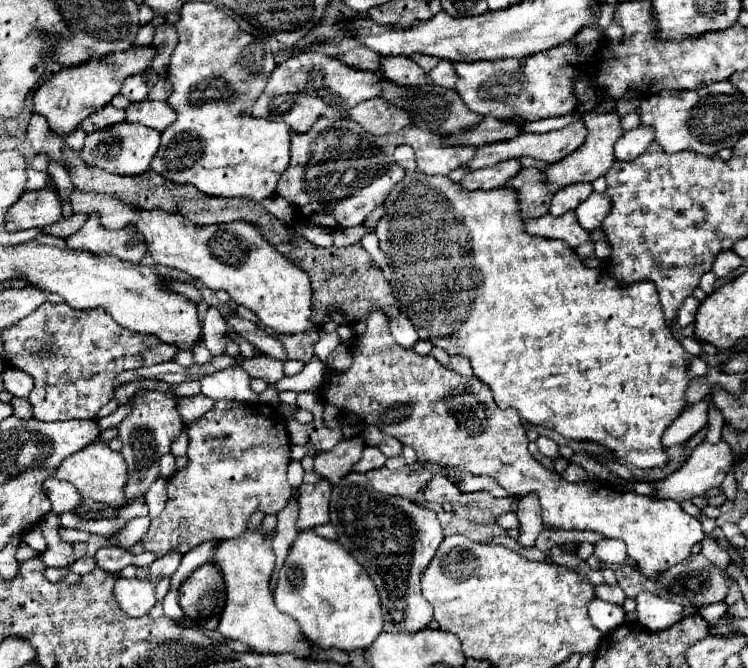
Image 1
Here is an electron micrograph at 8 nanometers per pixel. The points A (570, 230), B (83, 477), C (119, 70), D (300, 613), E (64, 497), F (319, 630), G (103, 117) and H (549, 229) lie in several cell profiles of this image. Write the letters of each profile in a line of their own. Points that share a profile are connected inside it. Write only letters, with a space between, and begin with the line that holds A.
A H
B
C
D F
E
G

